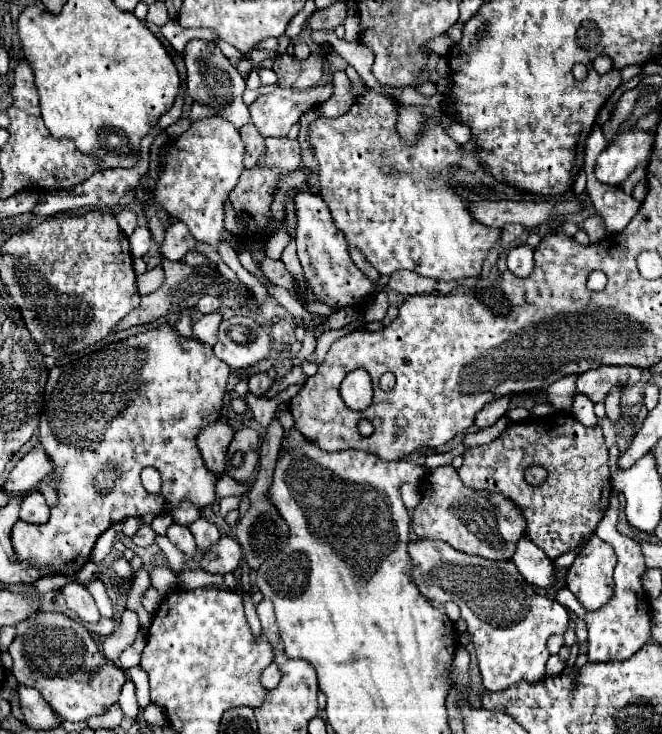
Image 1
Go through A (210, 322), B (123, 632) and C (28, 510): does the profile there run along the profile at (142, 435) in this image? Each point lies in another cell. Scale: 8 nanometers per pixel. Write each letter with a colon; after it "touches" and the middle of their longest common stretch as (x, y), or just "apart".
A: touches (201, 341)
B: apart
C: touches (37, 523)

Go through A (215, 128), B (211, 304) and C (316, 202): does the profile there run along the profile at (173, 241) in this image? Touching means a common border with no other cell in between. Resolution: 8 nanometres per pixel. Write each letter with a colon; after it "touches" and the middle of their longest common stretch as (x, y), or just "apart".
A: touches (188, 229)
B: apart
C: apart

